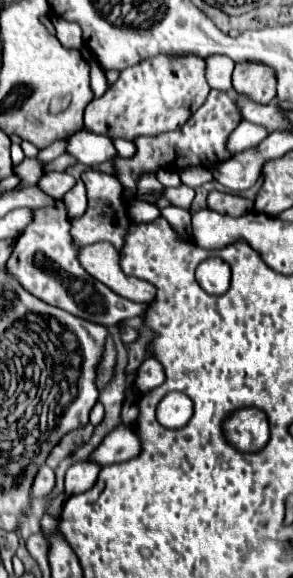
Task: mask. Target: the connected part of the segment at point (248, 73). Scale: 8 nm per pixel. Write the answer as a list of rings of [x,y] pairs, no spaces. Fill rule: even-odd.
[[[236,64],[232,74],[232,86],[240,96],[246,96],[260,104],[270,104],[276,98],[274,68],[266,64]]]

